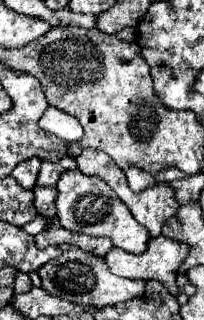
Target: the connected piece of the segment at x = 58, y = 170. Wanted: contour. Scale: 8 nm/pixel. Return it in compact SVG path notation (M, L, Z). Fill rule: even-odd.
M43 162L37 178L37 186L55 186L61 174L63 174L63 168L57 162Z

